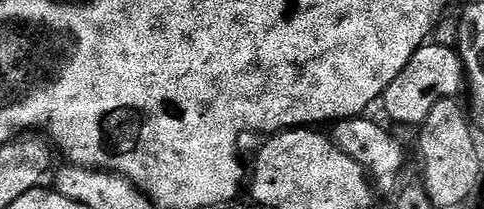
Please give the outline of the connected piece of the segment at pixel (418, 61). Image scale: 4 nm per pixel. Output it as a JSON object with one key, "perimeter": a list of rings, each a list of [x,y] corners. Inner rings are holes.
{"perimeter":[[[435,43],[422,44],[417,54],[409,58],[409,66],[405,66],[405,70],[401,70],[401,74],[389,82],[381,97],[381,105],[383,104],[389,119],[396,120],[399,124],[421,125],[425,118],[429,118],[429,110],[433,110],[437,102],[456,99],[462,88],[464,91],[463,59],[454,47],[446,48],[443,44]]]}

